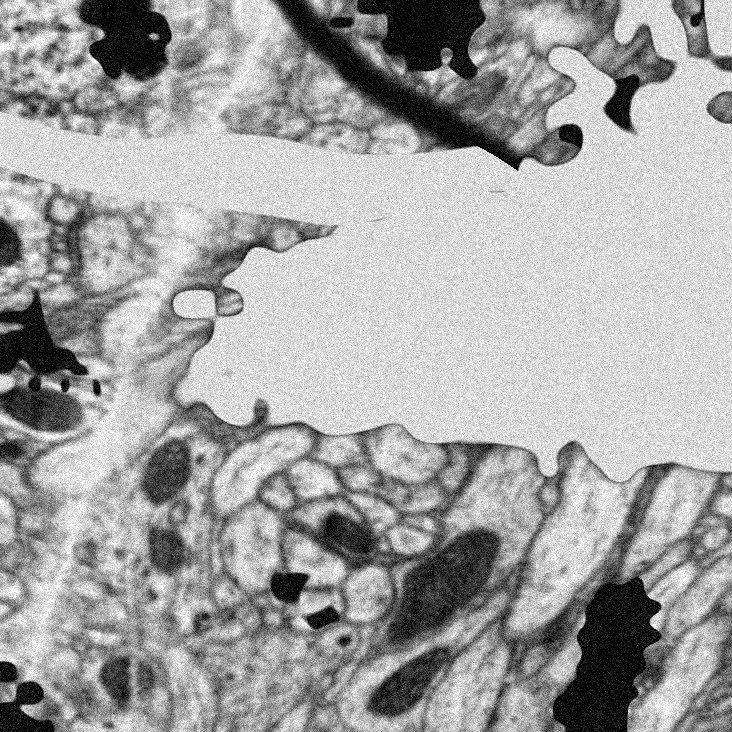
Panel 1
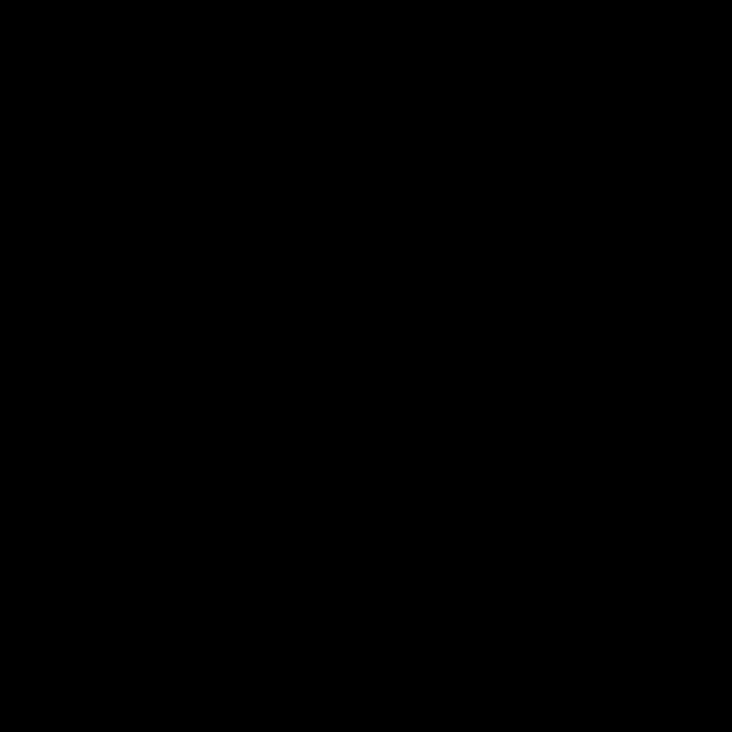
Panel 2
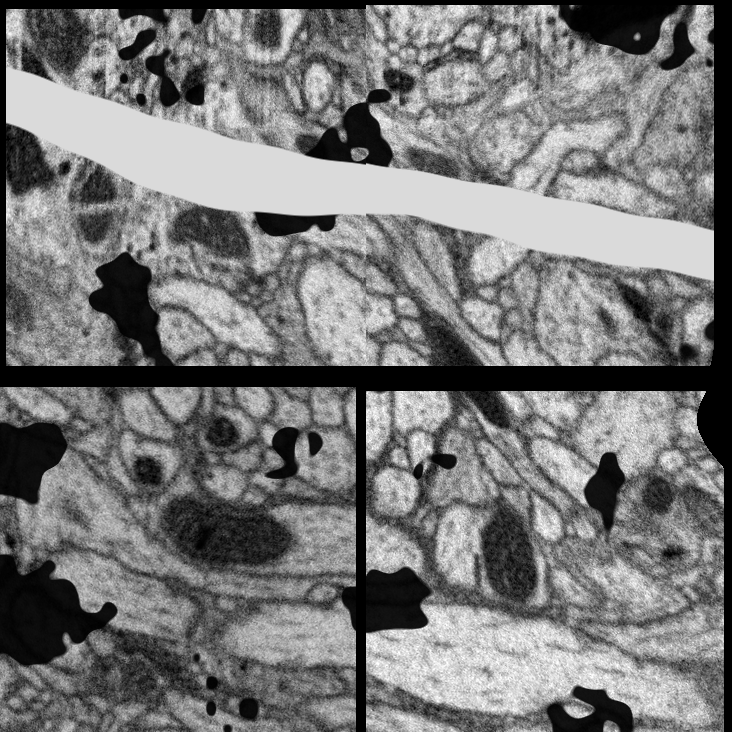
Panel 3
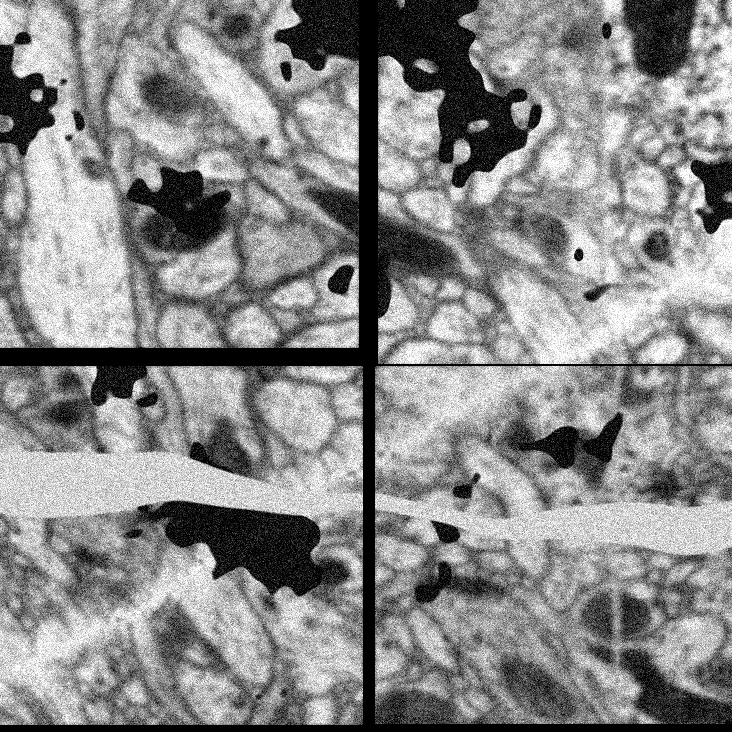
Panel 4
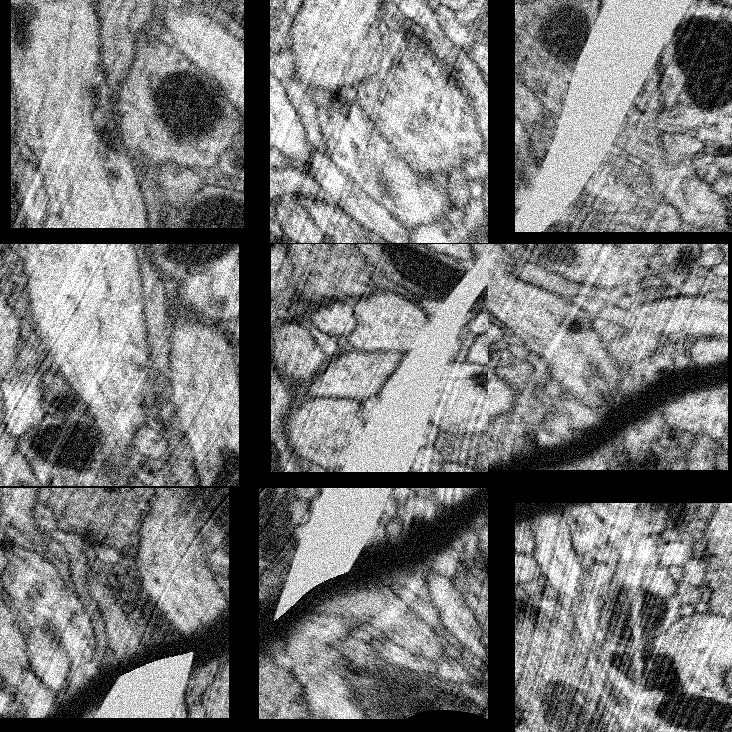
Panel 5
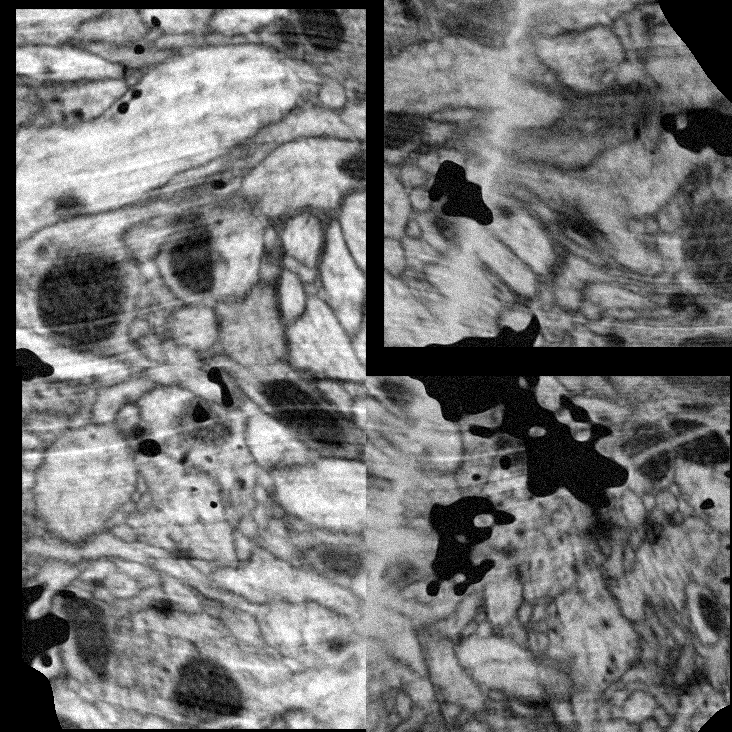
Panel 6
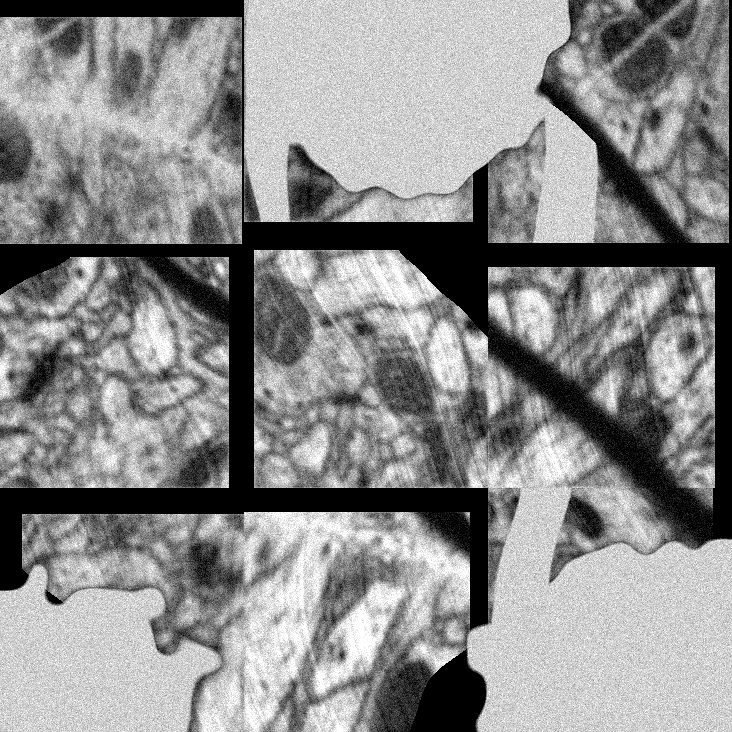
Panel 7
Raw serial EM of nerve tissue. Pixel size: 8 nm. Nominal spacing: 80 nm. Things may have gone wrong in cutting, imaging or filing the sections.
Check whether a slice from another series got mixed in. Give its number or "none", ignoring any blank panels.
none

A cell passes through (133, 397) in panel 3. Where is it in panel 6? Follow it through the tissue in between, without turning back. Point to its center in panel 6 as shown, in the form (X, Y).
(515, 273)

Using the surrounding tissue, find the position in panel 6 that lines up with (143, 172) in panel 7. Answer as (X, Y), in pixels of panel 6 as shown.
(234, 534)

